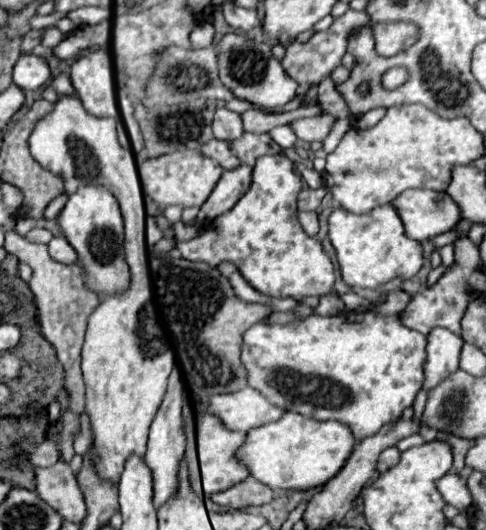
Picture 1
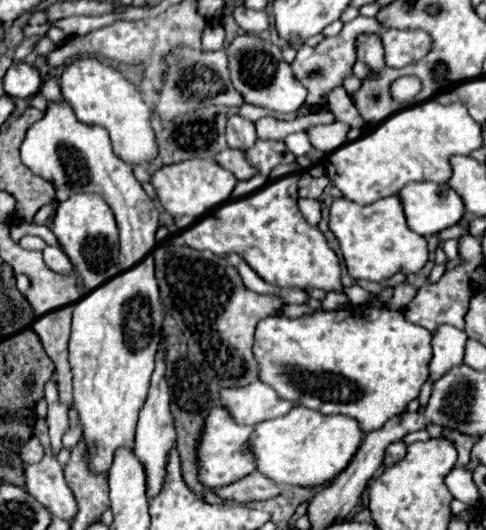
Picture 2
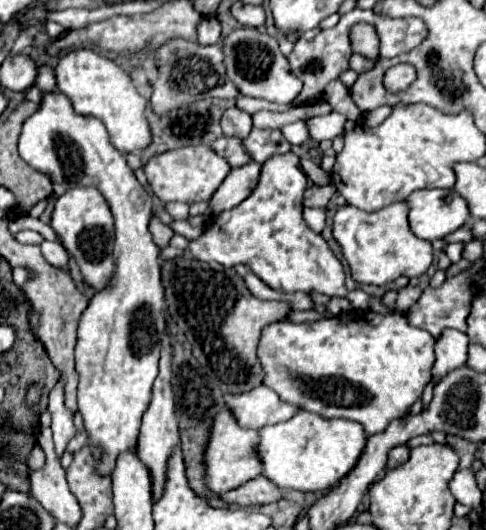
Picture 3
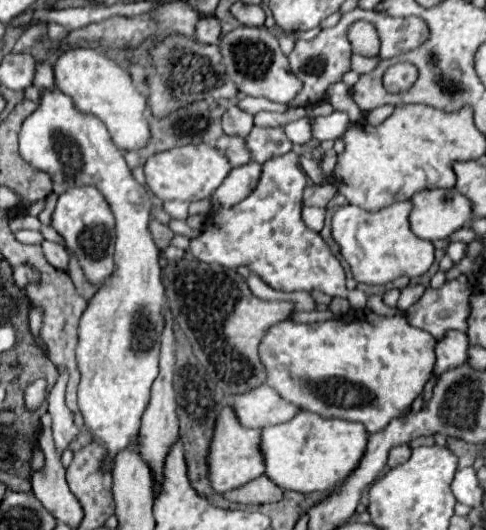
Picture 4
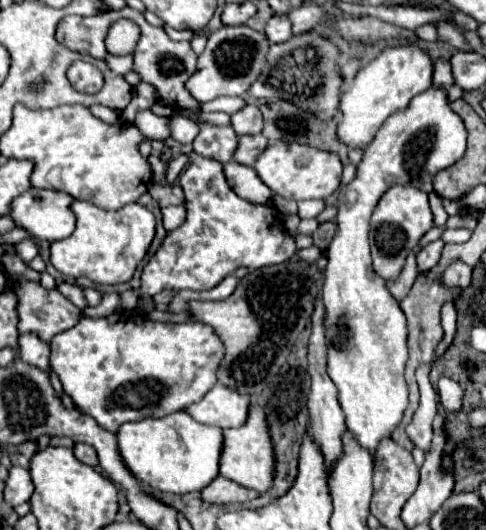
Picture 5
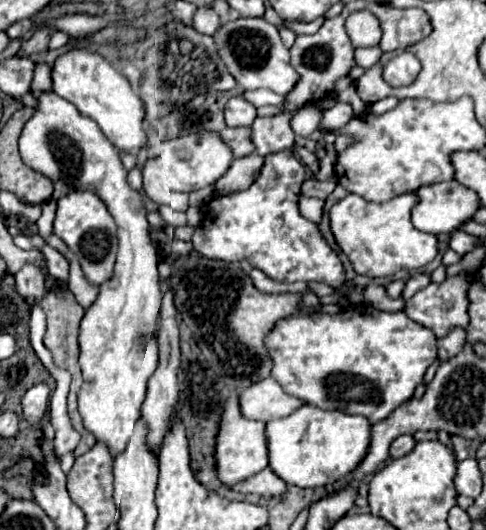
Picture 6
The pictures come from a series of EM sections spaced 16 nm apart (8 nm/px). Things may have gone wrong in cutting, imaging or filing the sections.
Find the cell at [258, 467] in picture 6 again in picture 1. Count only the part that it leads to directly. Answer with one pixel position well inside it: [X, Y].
[213, 461]

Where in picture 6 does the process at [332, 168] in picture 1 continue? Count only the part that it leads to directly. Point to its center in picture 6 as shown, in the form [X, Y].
[392, 154]

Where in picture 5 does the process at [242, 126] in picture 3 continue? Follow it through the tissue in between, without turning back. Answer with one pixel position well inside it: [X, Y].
[248, 121]

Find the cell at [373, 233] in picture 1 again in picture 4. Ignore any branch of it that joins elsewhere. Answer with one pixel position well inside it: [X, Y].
[380, 247]

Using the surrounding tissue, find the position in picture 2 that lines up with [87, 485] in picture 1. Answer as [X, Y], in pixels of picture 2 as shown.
[75, 482]

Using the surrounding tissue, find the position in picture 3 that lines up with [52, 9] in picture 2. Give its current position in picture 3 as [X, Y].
[48, 3]

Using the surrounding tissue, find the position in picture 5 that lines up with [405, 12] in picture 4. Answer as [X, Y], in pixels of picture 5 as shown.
[80, 12]

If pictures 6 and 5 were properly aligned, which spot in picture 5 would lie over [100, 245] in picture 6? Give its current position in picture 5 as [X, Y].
[385, 238]

